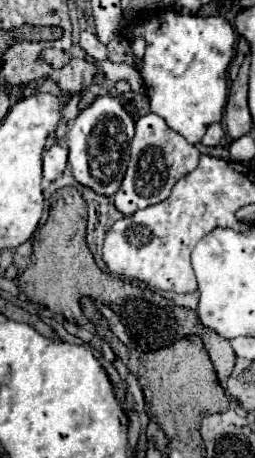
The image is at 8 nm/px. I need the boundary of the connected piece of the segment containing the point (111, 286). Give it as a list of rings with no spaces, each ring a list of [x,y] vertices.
[[[61,188],[55,194],[55,200],[49,210],[49,218],[39,230],[39,234],[33,240],[33,256],[27,266],[27,270],[17,278],[19,290],[29,296],[31,302],[47,306],[55,314],[69,316],[75,304],[83,296],[99,298],[103,304],[111,306],[115,314],[119,314],[121,322],[127,328],[127,334],[133,342],[141,340],[143,350],[157,350],[163,346],[169,346],[189,334],[201,336],[211,362],[215,366],[219,382],[225,386],[225,380],[235,364],[235,352],[227,338],[219,336],[211,328],[203,326],[197,318],[197,314],[189,308],[177,306],[171,300],[163,298],[159,292],[153,292],[149,288],[141,288],[129,282],[123,282],[121,278],[115,278],[107,272],[103,272],[95,260],[93,254],[87,248],[85,242],[85,230],[87,230],[87,200],[77,188]]]

